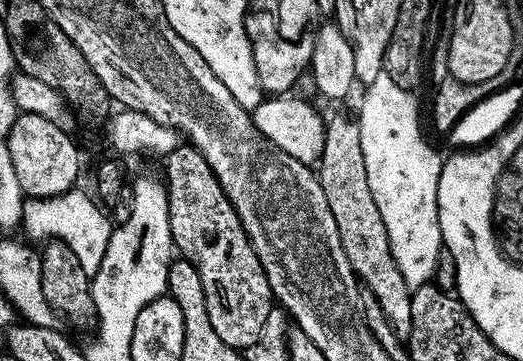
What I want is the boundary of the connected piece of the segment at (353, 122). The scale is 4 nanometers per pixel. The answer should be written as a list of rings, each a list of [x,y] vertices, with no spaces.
[[[354,116],[335,117],[326,122],[327,135],[323,156],[317,162],[317,176],[325,191],[325,199],[329,199],[329,211],[333,211],[333,219],[337,219],[337,231],[341,235],[341,247],[345,247],[345,255],[353,267],[360,282],[377,297],[381,311],[388,317],[399,339],[410,338],[411,335],[411,295],[413,290],[405,283],[405,275],[397,267],[393,259],[393,251],[389,247],[389,235],[385,231],[385,223],[381,219],[381,211],[377,211],[377,203],[373,199],[373,191],[369,191],[369,175],[365,175],[365,154],[361,152],[361,131],[359,122]]]

